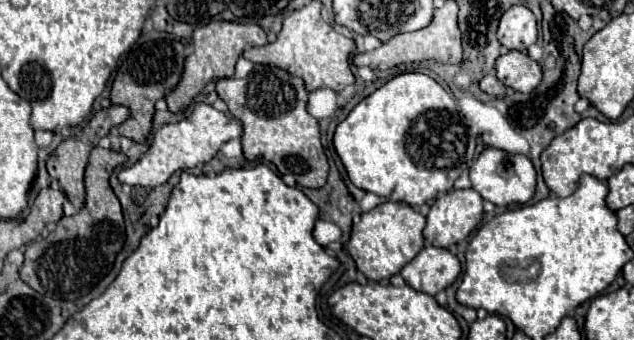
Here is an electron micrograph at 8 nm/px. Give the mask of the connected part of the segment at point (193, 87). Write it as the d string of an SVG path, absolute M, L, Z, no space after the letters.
M209 22L205 26L195 28L193 32L193 44L195 52L187 56L185 60L185 72L181 76L181 82L177 88L167 96L167 106L171 112L181 112L185 110L191 100L205 88L207 82L219 80L219 78L231 78L235 74L235 62L243 54L245 46L263 46L267 42L267 36L261 26L257 24L241 24L241 22Z

